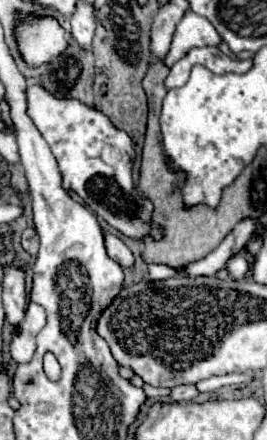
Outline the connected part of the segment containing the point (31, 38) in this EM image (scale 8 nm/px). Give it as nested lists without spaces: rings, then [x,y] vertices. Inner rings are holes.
[[[30,17],[18,25],[18,45],[26,63],[38,67],[66,49],[68,35],[52,17]]]

